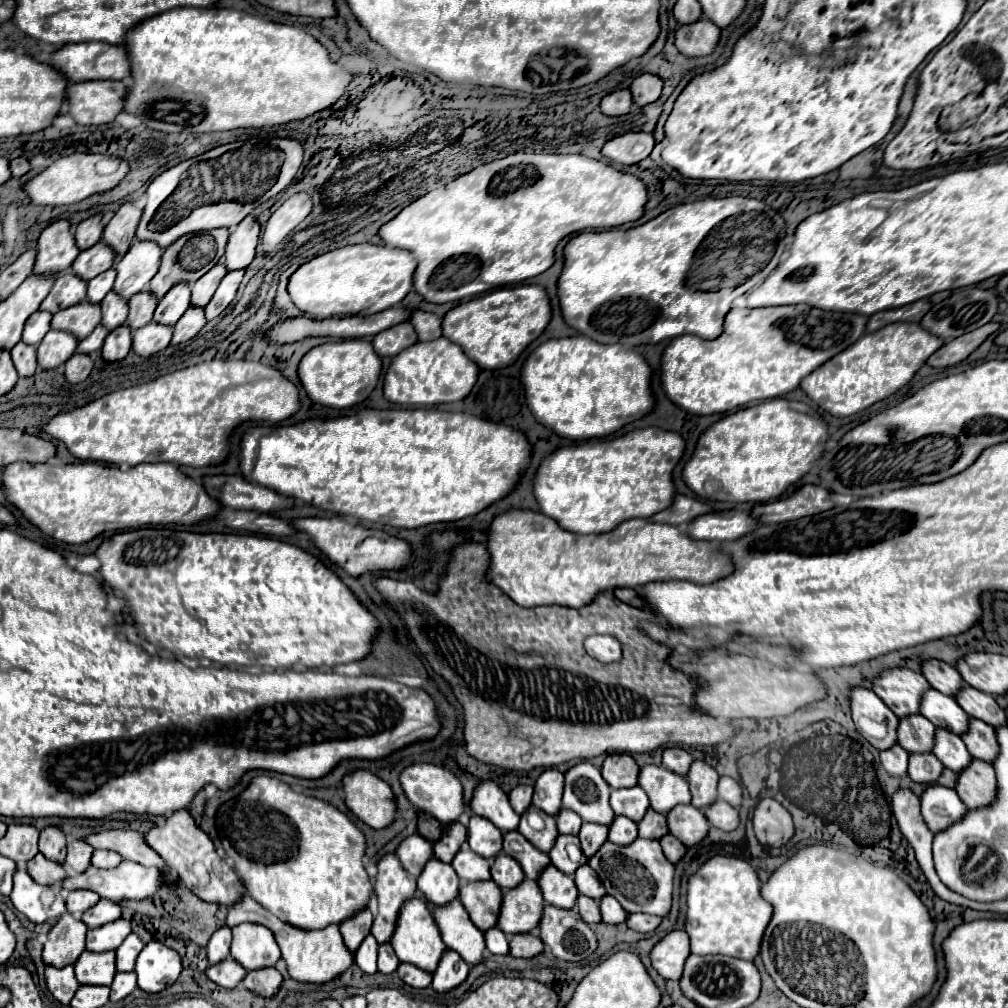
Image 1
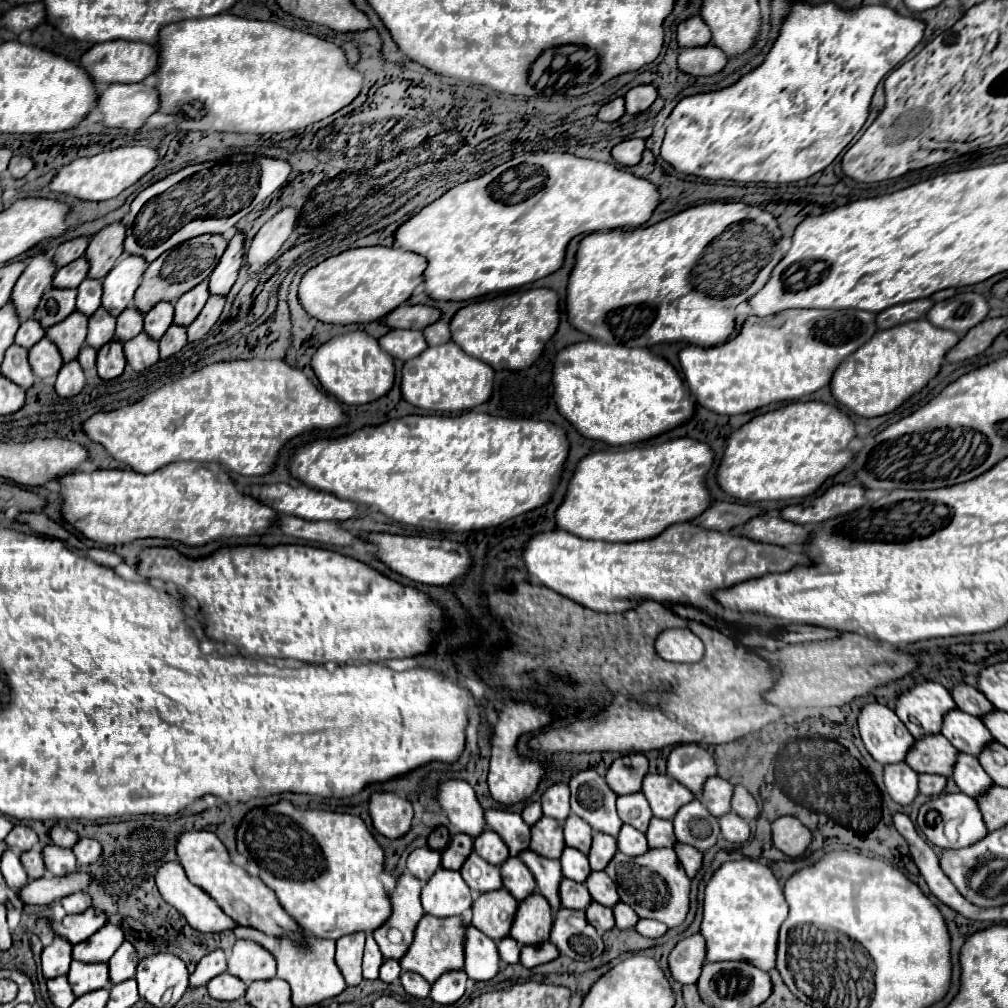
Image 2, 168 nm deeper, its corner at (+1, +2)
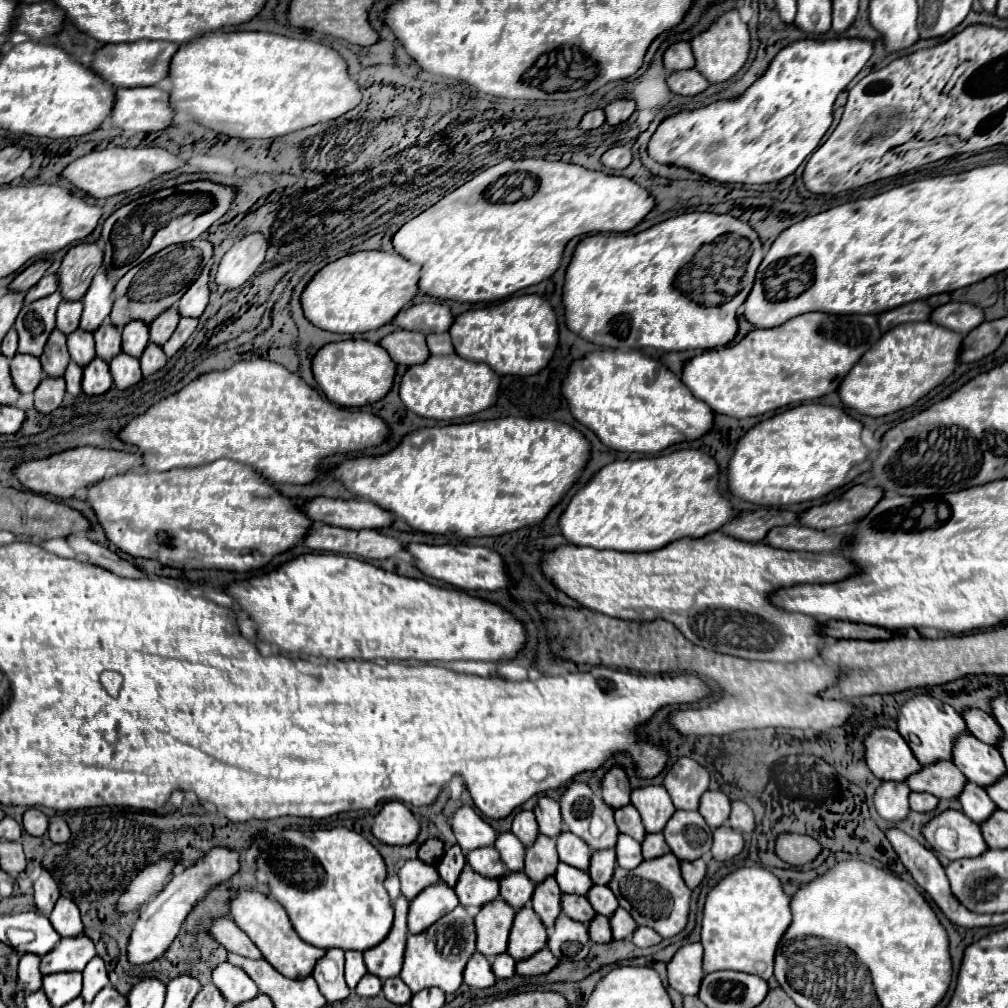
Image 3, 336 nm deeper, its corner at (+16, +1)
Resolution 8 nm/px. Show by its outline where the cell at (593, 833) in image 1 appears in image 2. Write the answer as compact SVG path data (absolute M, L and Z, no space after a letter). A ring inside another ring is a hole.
M593 832L593 842L589 850L589 864L593 870L603 870L609 862L609 858L615 854L617 842L613 836L603 834L603 832Z

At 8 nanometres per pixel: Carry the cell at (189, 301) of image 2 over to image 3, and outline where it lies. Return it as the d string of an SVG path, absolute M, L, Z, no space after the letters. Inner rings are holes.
M174 307L164 311L162 315L158 315L150 325L150 343L162 347L172 337L178 321L180 321L180 315L178 315L178 311Z

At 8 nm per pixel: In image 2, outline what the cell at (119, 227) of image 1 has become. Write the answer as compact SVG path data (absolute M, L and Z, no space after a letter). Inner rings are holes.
M113 222L99 230L85 252L85 258L91 264L91 278L103 278L115 262L123 256L123 242L125 242L125 224Z

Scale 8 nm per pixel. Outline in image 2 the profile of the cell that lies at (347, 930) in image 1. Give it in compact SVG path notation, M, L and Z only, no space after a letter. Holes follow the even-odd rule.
M365 932L347 934L337 940L335 962L341 970L341 974L345 976L347 986L357 986L363 980L363 976L361 976L363 946L365 946Z

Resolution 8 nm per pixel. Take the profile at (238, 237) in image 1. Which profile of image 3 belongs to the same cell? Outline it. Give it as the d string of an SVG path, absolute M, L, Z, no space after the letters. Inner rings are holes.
M206 267L202 275L192 283L192 287L178 301L180 317L200 317L208 305L208 295L210 291L208 291L208 267Z

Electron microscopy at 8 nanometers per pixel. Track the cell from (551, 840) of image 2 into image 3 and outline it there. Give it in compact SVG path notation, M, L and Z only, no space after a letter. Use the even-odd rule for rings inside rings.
M540 835L540 839L536 839L536 847L526 849L524 873L534 883L542 883L546 877L556 873L558 863L560 863L560 859L556 853L556 839L548 839L548 837Z

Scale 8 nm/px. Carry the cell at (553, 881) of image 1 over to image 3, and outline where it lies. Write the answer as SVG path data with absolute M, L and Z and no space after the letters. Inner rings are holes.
M562 895L562 911L574 921L580 921L584 925L588 925L596 915L590 901L580 895Z

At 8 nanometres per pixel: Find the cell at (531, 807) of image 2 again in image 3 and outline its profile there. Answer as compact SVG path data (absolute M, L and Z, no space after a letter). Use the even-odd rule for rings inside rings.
M520 811L520 813L514 817L512 833L524 843L524 847L532 847L534 841L536 841L536 837L540 835L534 813L532 813L532 811Z

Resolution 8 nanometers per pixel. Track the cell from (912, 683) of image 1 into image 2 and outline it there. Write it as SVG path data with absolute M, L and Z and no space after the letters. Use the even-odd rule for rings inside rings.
M925 680L897 696L895 714L913 734L913 738L921 738L929 732L941 732L943 714L951 708L955 708L955 702L947 688Z

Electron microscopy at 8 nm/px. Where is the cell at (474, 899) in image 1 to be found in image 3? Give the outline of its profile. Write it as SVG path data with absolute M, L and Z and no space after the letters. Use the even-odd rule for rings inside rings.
M500 899L480 909L480 913L476 915L476 931L478 931L476 947L484 957L492 959L500 953L506 953L508 935L514 917L516 911L506 901Z

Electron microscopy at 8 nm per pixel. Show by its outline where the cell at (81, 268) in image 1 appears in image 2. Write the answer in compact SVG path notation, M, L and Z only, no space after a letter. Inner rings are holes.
M77 258L75 262L63 266L55 278L53 278L53 286L55 288L77 288L85 278L87 278L87 272L89 272L89 262L87 258Z

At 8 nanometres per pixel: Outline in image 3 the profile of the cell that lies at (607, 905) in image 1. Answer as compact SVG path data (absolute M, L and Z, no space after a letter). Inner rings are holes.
M622 907L612 915L610 919L610 925L612 925L612 935L614 939L628 939L634 931L636 931L636 921L632 919L632 915L628 911L624 911Z

